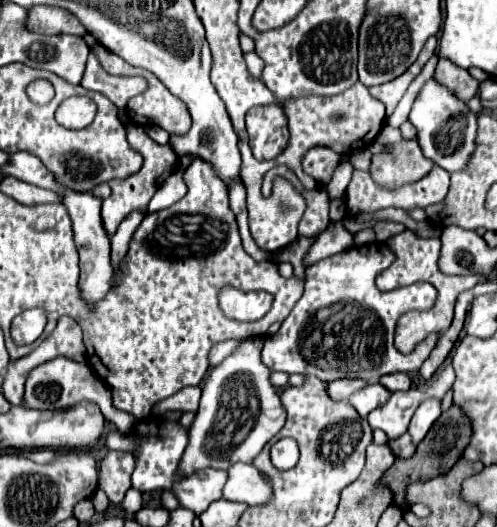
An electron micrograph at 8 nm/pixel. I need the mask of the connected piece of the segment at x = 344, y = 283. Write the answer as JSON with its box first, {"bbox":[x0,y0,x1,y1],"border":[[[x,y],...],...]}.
{"bbox":[262,242,438,382],"border":[[[372,242],[352,246],[308,266],[306,290],[290,316],[282,322],[282,328],[266,340],[262,362],[270,370],[316,376],[324,382],[338,378],[364,378],[368,382],[378,382],[384,374],[418,370],[436,346],[438,334],[426,336],[410,354],[402,354],[394,346],[394,326],[408,310],[432,308],[436,288],[428,282],[418,282],[390,292],[380,292],[374,278],[392,262],[394,254],[390,248],[384,242]]]}

